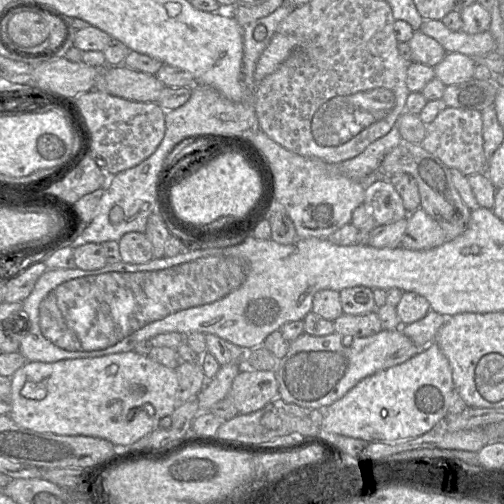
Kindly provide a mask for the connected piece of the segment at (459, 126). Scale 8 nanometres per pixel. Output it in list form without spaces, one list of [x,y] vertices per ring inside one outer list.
[[[448,107],[426,125],[426,135],[420,145],[437,156],[447,167],[458,169],[465,176],[485,172],[482,114],[474,109]]]

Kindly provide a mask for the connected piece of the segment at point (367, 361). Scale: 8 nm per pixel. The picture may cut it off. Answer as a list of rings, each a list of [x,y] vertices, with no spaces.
[[[401,328],[383,329],[371,336],[353,337],[350,341],[338,333],[312,336],[304,332],[290,342],[286,355],[277,361],[274,373],[278,396],[286,403],[324,411],[365,377],[399,365],[419,350]]]

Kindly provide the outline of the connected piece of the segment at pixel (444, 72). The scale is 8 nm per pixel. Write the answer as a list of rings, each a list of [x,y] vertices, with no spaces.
[[[450,52],[434,66],[435,77],[446,86],[466,82],[474,79],[473,74],[476,65],[473,57]]]

